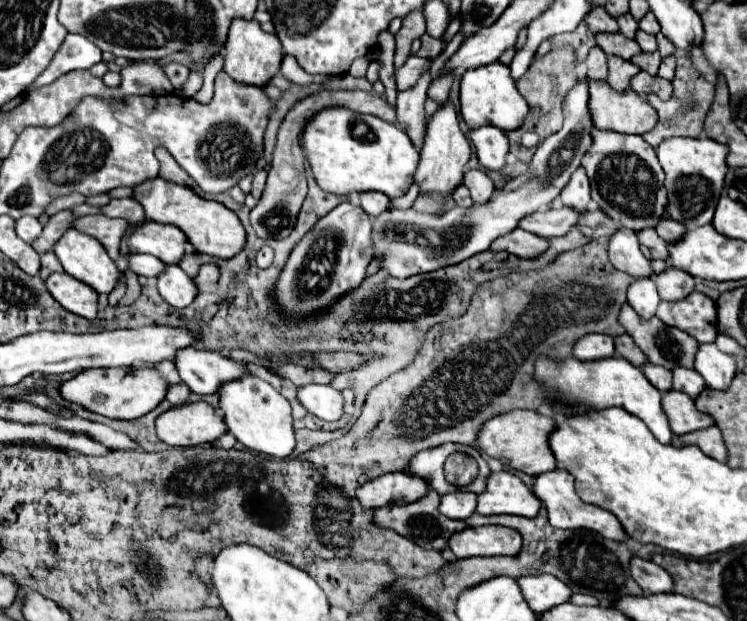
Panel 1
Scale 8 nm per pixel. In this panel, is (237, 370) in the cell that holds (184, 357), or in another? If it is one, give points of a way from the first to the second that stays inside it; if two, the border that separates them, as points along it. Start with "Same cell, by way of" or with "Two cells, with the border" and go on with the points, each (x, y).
Same cell, by way of (218, 370)

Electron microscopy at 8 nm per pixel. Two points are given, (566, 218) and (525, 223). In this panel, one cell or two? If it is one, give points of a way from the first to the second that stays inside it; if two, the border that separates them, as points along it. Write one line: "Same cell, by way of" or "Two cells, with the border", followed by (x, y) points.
Same cell, by way of (547, 227)

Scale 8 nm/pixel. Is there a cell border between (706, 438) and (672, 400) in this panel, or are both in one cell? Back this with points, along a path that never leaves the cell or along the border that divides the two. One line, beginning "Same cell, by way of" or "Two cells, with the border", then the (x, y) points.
Two cells, with the border (675, 435), (686, 435), (687, 433), (693, 431), (698, 431), (701, 429), (706, 429), (707, 427), (712, 427), (714, 424)

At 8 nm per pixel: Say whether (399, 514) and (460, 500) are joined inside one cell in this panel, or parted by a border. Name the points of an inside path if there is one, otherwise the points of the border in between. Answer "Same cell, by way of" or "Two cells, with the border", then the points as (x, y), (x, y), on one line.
Two cells, with the border (440, 496), (439, 511), (443, 515), (445, 515), (445, 517), (454, 520), (465, 520)

